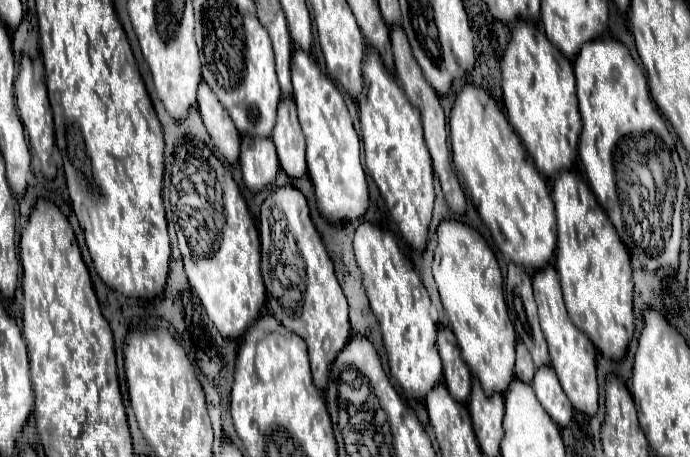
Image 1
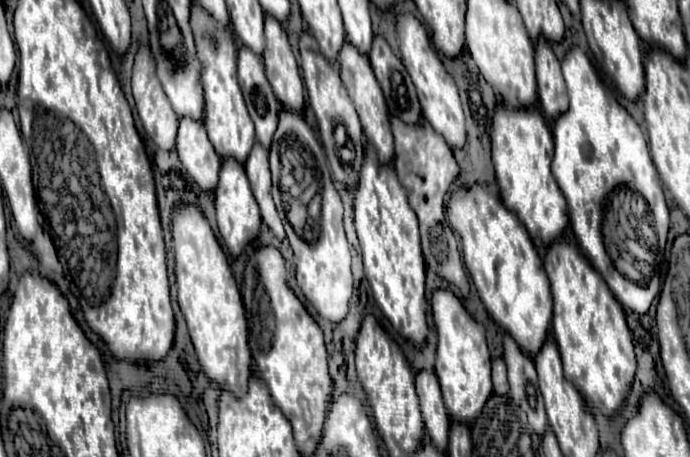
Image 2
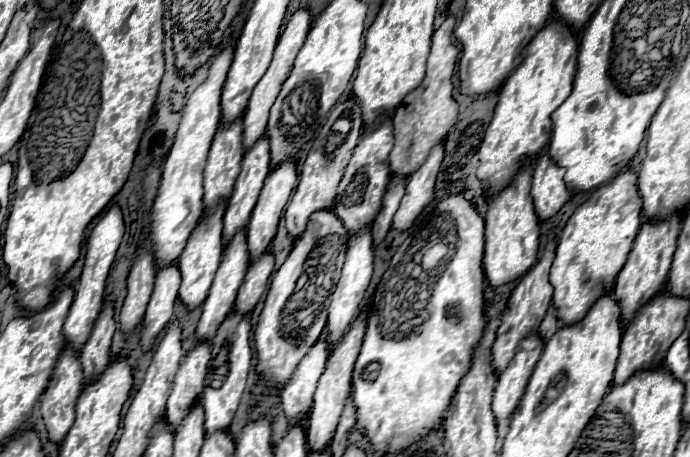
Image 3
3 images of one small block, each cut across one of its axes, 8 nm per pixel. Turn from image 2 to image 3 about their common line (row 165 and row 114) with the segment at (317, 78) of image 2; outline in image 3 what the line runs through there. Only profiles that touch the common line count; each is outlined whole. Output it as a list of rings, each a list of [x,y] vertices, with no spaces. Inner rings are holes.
[[[348,100],[348,102],[336,104],[336,106],[332,108],[332,112],[330,112],[330,116],[328,116],[328,122],[322,126],[318,138],[314,140],[314,146],[310,148],[310,154],[308,154],[308,158],[306,158],[306,162],[304,162],[302,172],[300,172],[298,188],[296,188],[292,200],[290,200],[288,208],[286,208],[286,214],[284,214],[284,218],[286,218],[286,228],[288,228],[288,234],[290,234],[292,238],[298,238],[298,236],[306,230],[306,222],[308,222],[310,214],[314,214],[316,210],[326,210],[326,208],[332,206],[332,202],[334,202],[334,198],[336,198],[338,182],[340,182],[340,178],[342,178],[342,174],[344,174],[344,168],[346,168],[346,162],[350,160],[350,154],[352,154],[354,146],[358,144],[360,128],[362,128],[362,120],[360,120],[360,106],[358,106],[356,100]],[[348,108],[350,108],[352,124],[354,124],[352,132],[348,134],[348,138],[346,138],[346,142],[344,142],[342,146],[338,146],[338,148],[336,148],[334,152],[330,152],[330,154],[324,154],[324,144],[326,144],[326,136],[328,136],[328,132],[330,132],[330,126],[332,126]]]

